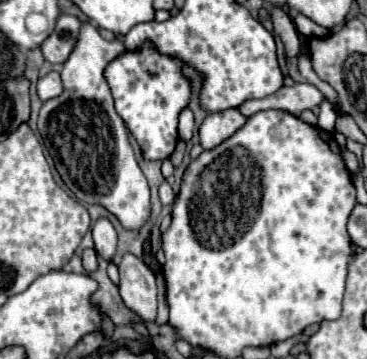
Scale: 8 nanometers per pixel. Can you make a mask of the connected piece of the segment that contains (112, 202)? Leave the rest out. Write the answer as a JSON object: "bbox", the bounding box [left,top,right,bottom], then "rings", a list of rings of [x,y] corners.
{"bbox":[37,22,149,228],"rings":[[[91,22],[81,24],[81,34],[77,38],[77,46],[73,48],[73,54],[67,58],[61,70],[63,80],[63,94],[47,100],[39,112],[37,128],[41,132],[43,144],[49,150],[57,172],[61,174],[63,182],[69,186],[69,190],[87,204],[101,204],[111,214],[115,214],[125,228],[141,228],[149,218],[149,186],[147,180],[135,160],[133,148],[129,144],[129,132],[123,122],[123,118],[113,108],[113,96],[107,86],[107,80],[103,76],[105,66],[121,56],[125,52],[125,46],[121,40],[107,42],[101,38],[99,30]]]}

